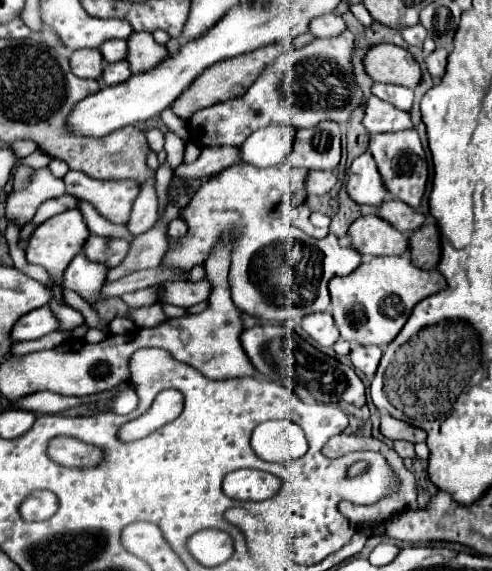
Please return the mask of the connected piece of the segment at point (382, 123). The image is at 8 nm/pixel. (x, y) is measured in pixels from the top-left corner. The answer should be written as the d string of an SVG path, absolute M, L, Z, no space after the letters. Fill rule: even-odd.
M371 95L363 103L365 115L363 115L363 127L369 133L385 133L385 131L401 131L411 129L413 123L409 119L409 113L395 109L387 101L381 101L379 97Z

